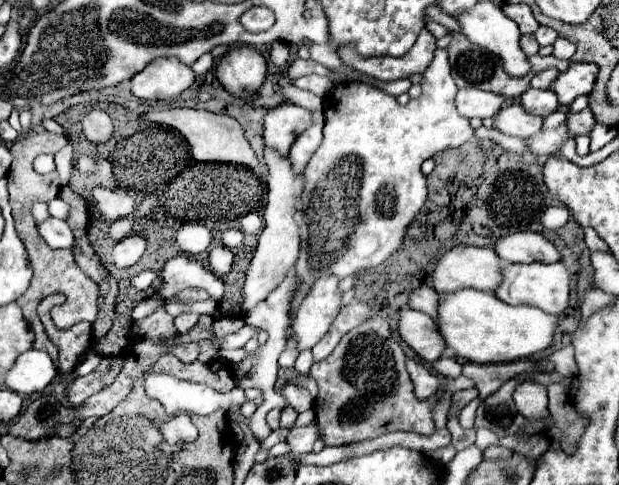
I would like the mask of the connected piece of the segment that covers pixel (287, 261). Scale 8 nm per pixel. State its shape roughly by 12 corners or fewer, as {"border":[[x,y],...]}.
{"border":[[263,147],[265,229],[247,269],[245,313],[299,257],[295,211],[303,179],[289,157]]}

